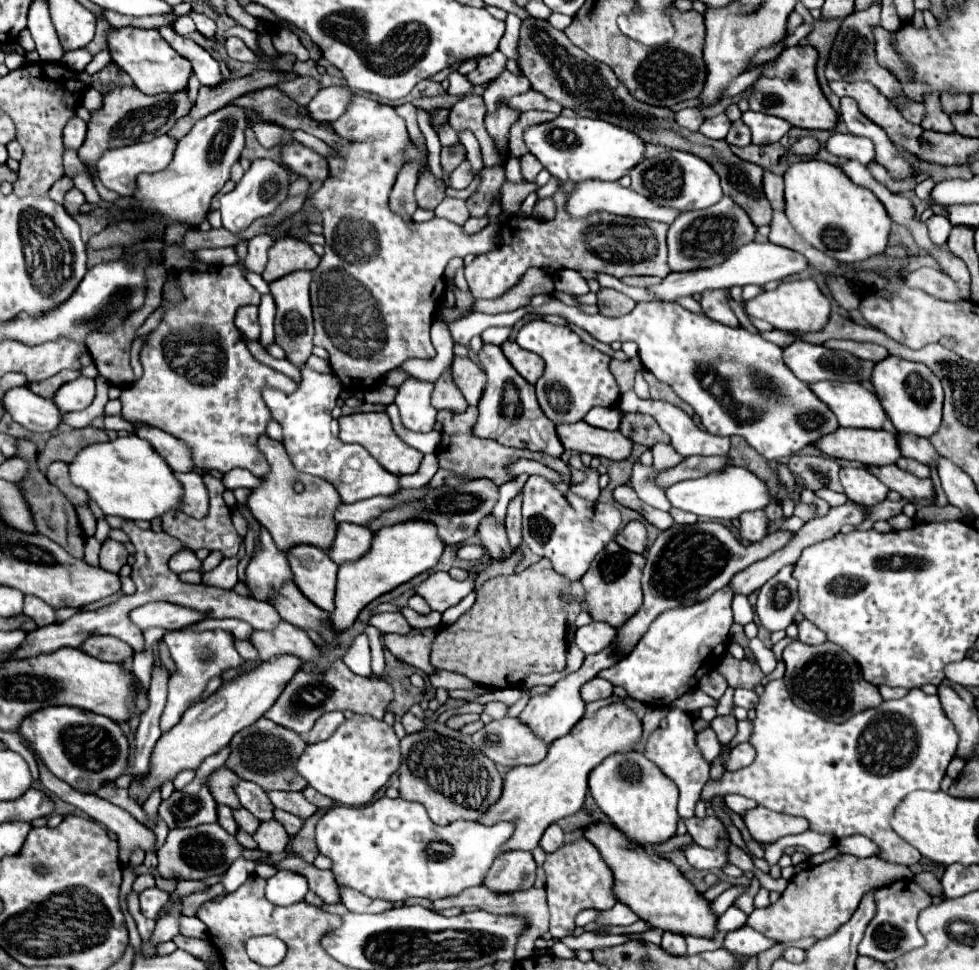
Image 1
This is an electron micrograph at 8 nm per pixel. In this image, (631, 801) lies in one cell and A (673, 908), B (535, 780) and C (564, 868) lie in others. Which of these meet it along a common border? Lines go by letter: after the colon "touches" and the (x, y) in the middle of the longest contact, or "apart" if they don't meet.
A: touches (626, 837)
B: touches (601, 763)
C: apart

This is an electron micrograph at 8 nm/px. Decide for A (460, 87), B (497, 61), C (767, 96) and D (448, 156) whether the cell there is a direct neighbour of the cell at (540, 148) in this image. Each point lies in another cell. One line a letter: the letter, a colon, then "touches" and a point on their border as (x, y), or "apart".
A: apart
B: apart
C: apart
D: apart

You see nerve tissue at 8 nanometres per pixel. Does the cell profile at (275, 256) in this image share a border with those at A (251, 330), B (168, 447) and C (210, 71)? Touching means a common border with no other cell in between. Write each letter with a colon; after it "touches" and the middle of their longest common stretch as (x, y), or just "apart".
A: apart
B: apart
C: apart

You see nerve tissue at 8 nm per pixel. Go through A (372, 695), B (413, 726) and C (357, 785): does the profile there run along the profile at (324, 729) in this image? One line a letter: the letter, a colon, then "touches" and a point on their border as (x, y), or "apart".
A: touches (320, 718)
B: apart
C: touches (327, 737)

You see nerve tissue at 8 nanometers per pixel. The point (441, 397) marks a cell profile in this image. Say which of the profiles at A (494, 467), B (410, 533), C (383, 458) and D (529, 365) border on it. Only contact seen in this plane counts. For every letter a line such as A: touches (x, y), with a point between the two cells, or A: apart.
A: touches (453, 411)
B: apart
C: apart
D: apart

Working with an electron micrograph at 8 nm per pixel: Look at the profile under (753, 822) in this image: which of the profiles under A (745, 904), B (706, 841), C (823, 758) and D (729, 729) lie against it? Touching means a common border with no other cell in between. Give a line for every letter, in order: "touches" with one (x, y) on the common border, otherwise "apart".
A: apart
B: apart
C: touches (786, 813)
D: apart

